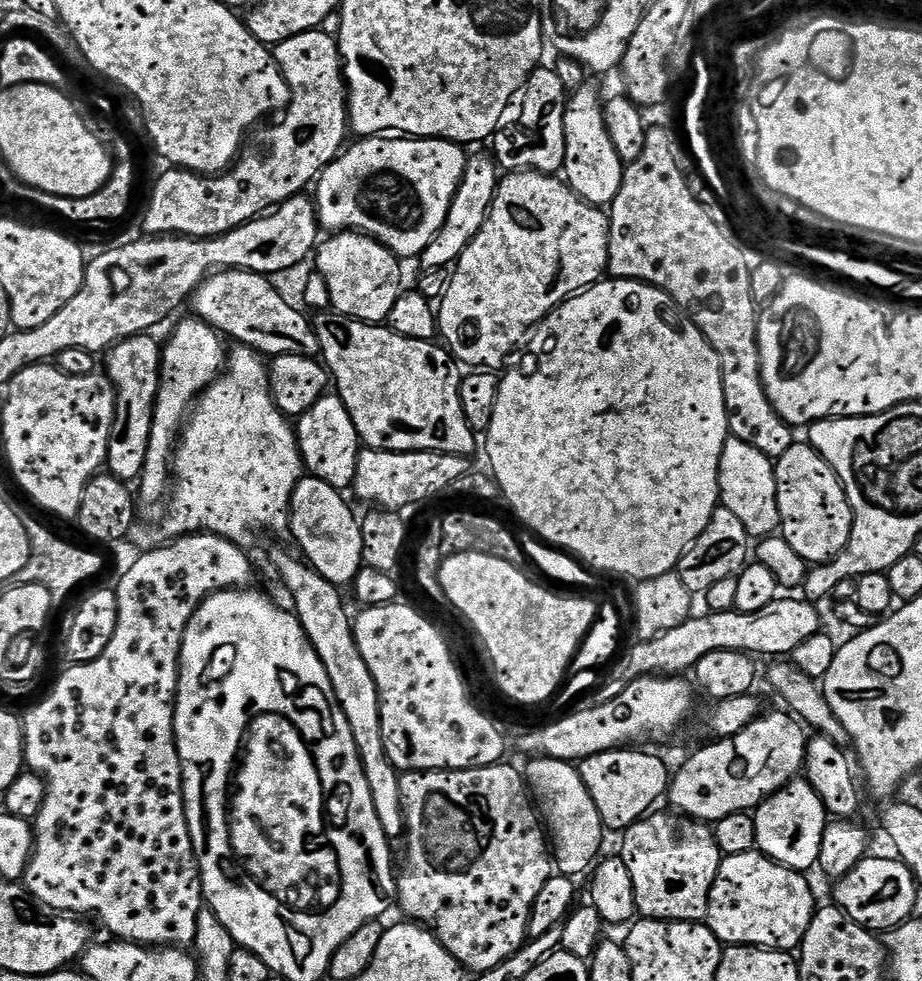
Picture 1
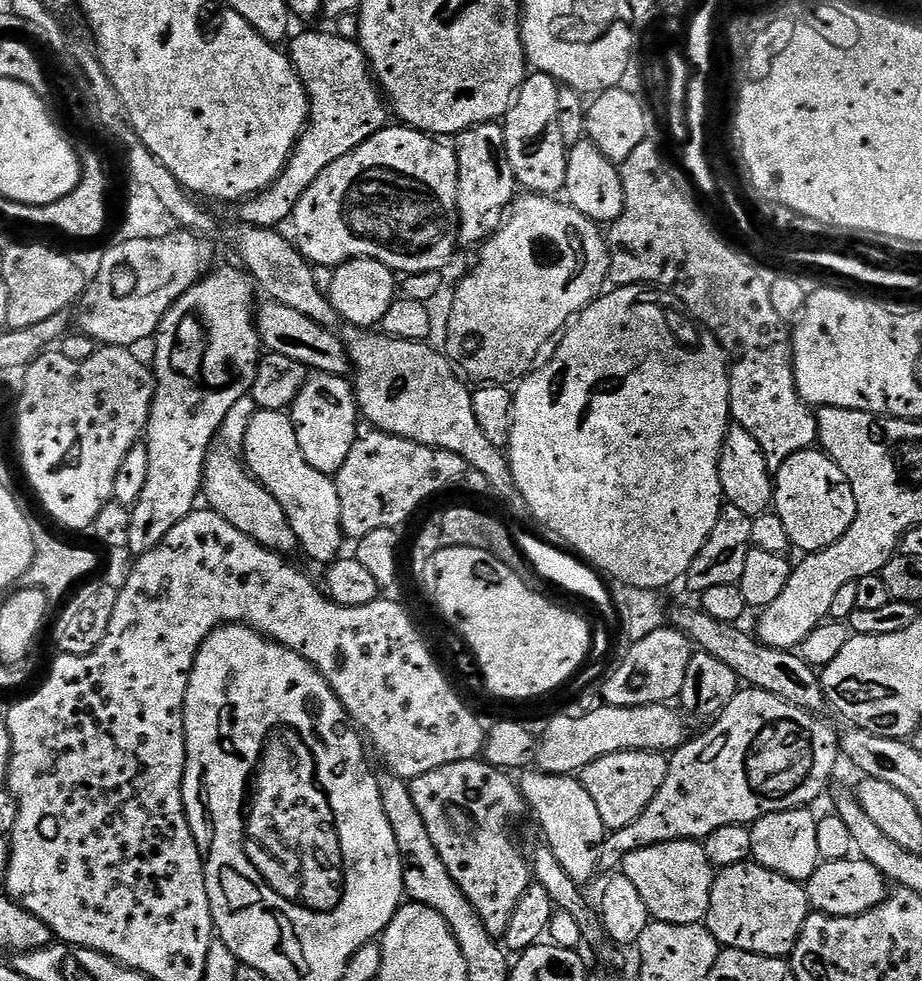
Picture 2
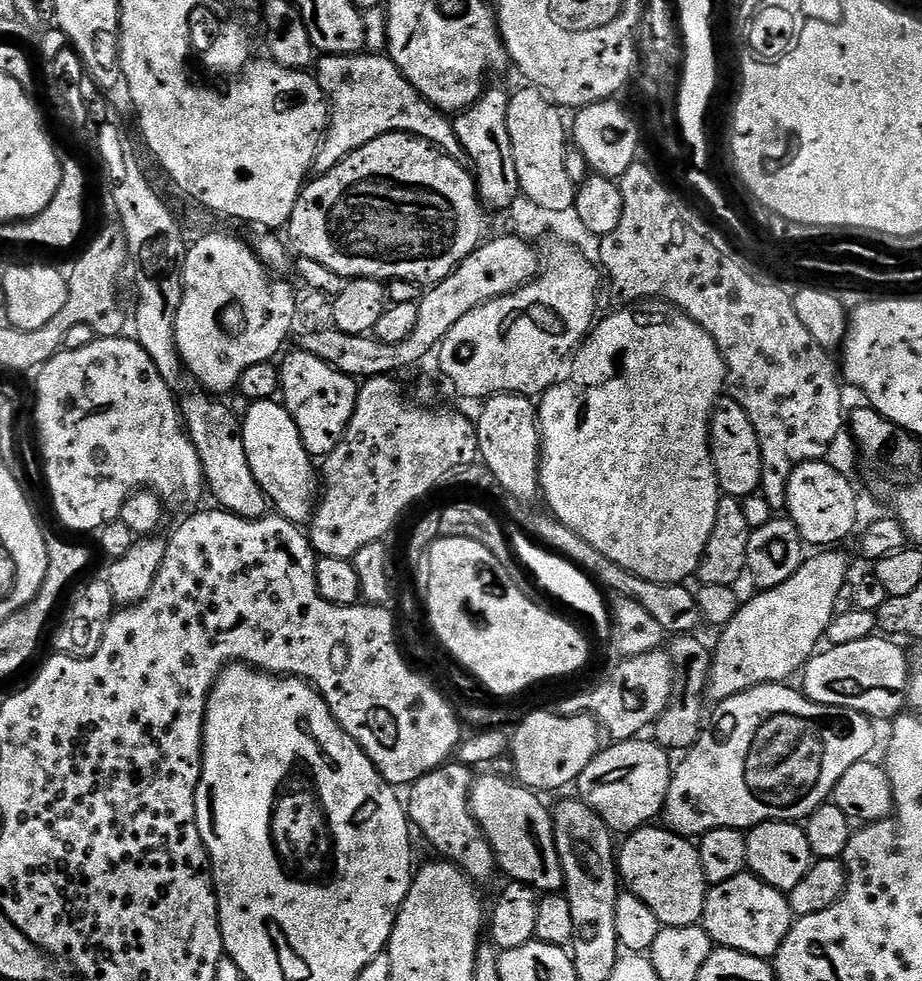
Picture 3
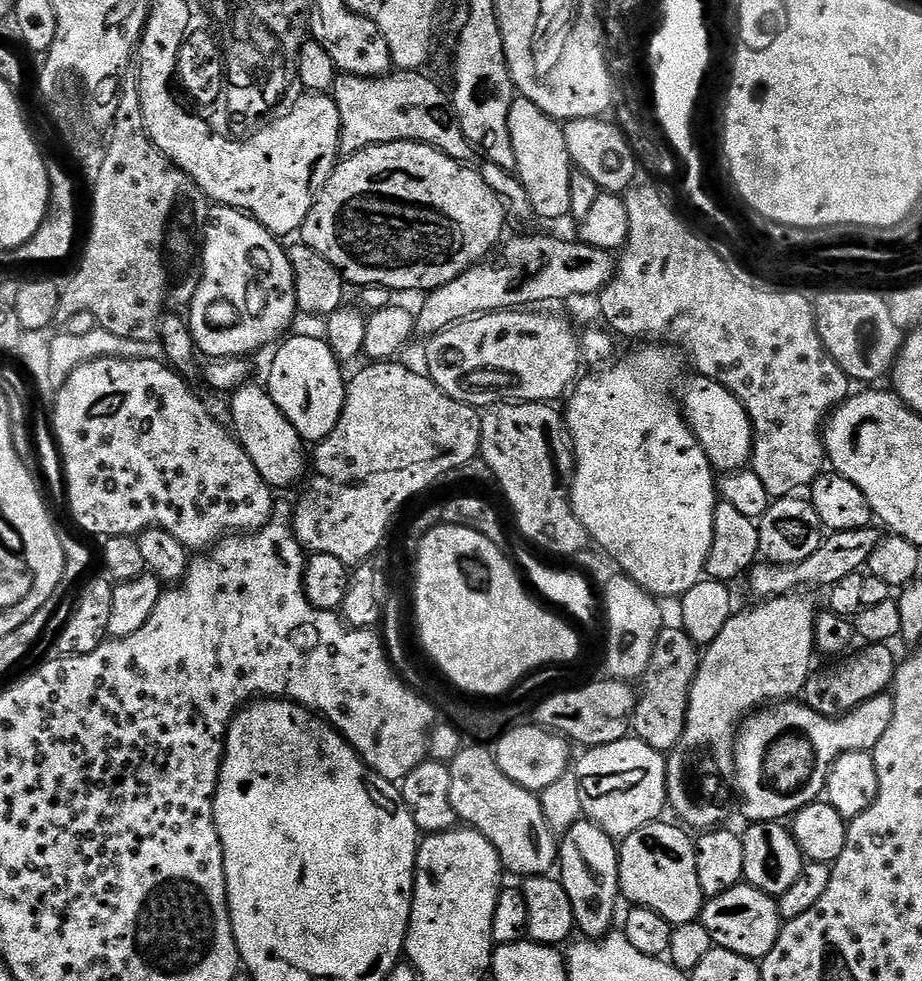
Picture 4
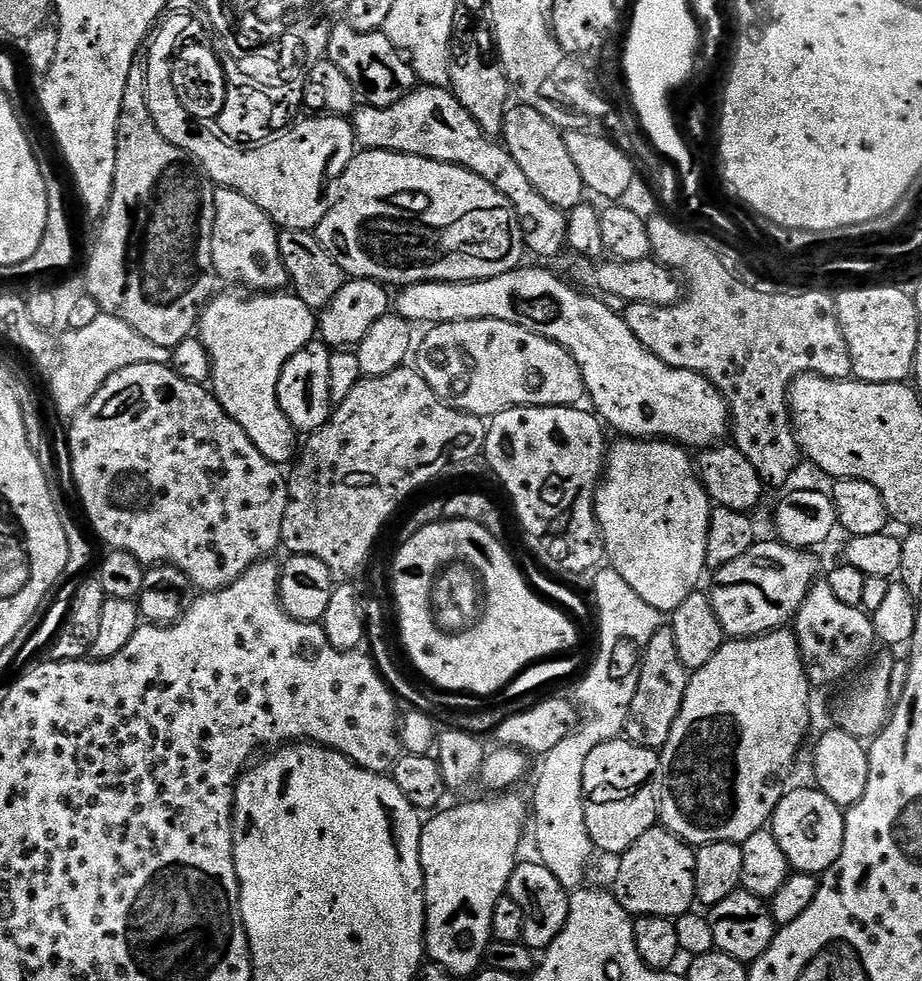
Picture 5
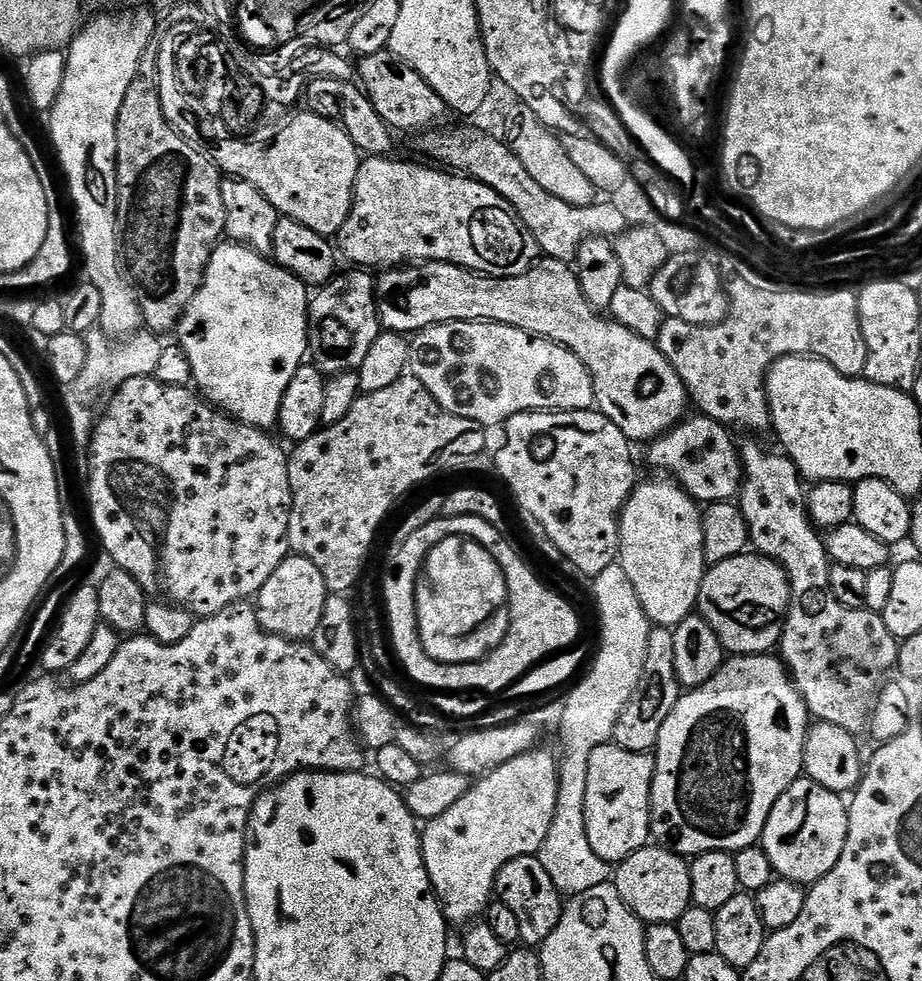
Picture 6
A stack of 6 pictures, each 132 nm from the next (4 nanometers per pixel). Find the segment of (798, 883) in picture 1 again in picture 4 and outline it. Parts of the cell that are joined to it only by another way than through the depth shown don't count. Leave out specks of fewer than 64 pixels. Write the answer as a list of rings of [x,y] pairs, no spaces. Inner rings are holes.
[[[747,882],[726,890],[726,894],[711,897],[704,905],[699,923],[710,930],[715,947],[742,954],[757,962],[763,961],[764,956],[774,950],[774,942],[778,942],[782,927],[779,903]]]

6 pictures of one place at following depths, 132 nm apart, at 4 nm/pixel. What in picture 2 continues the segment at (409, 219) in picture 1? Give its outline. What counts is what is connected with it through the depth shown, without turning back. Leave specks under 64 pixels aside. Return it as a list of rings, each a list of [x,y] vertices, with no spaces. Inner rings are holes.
[[[385,126],[378,134],[374,134],[366,142],[362,142],[362,146],[358,146],[350,154],[338,158],[338,162],[330,162],[330,166],[326,166],[326,170],[322,170],[322,174],[318,174],[318,178],[314,178],[310,190],[306,190],[306,194],[302,194],[302,198],[298,198],[298,206],[292,212],[290,227],[296,231],[296,236],[294,235],[296,247],[299,248],[300,253],[304,255],[304,259],[309,264],[321,264],[337,269],[348,260],[377,260],[397,274],[411,274],[413,272],[440,272],[451,262],[452,255],[455,254],[456,248],[458,249],[458,217],[456,215],[458,162],[455,151],[449,145],[448,148],[444,145],[447,143],[441,142],[429,133],[420,132],[417,128],[392,127]]]

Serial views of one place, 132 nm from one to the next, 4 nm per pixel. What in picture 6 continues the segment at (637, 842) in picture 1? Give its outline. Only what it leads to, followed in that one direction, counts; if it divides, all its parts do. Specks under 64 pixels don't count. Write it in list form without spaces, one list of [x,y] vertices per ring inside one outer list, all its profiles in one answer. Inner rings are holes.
[[[645,846],[620,861],[614,872],[614,883],[624,905],[645,925],[675,924],[678,918],[682,918],[682,914],[686,914],[688,908],[693,907],[688,866],[689,861],[685,857],[669,848]]]

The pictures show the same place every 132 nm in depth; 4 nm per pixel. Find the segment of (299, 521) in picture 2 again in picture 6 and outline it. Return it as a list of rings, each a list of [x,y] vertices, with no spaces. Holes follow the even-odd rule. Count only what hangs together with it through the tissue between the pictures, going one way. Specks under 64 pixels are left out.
[[[235,242],[217,244],[212,251],[200,293],[190,302],[174,329],[175,335],[180,335],[178,343],[190,362],[192,379],[199,395],[233,420],[249,424],[251,428],[275,429],[280,419],[282,394],[286,394],[290,378],[294,378],[309,355],[309,303],[308,285],[265,253]]]

